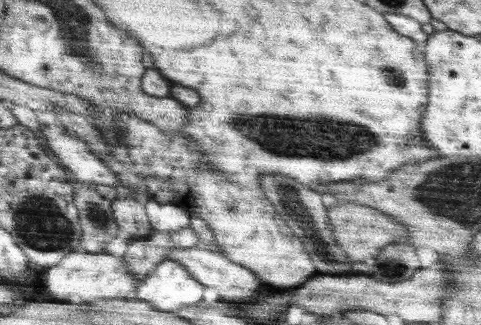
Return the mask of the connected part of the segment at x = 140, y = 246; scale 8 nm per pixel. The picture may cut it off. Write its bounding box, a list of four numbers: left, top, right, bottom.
[122,226,199,288]

